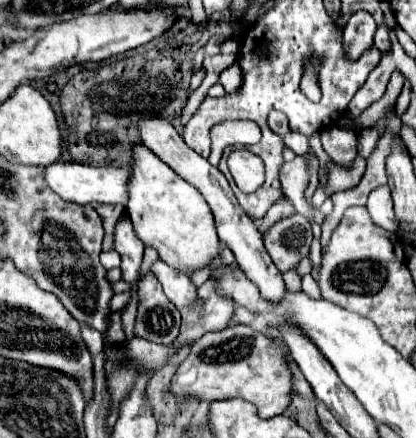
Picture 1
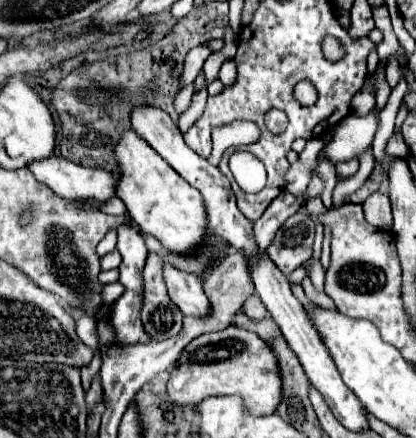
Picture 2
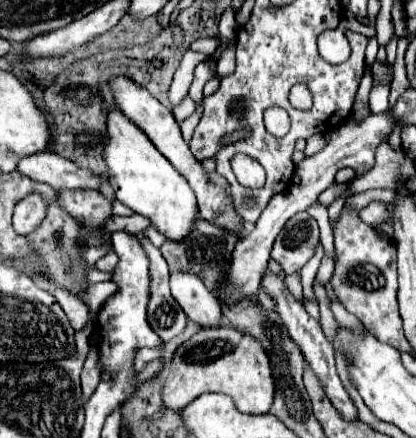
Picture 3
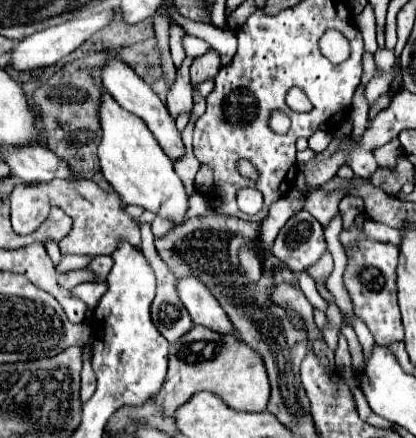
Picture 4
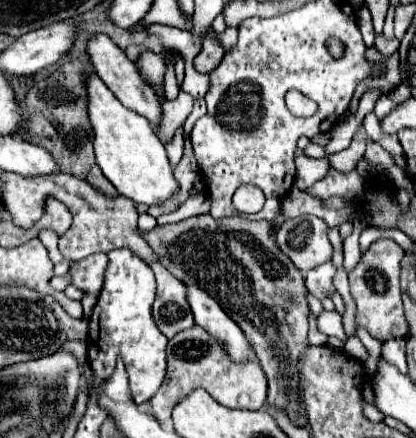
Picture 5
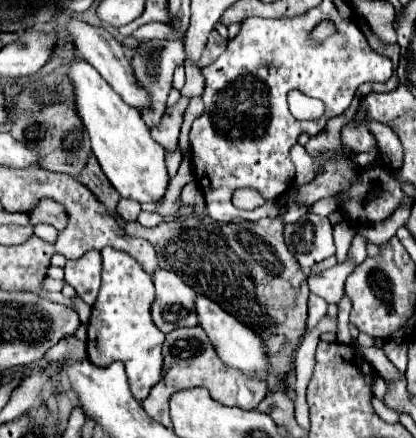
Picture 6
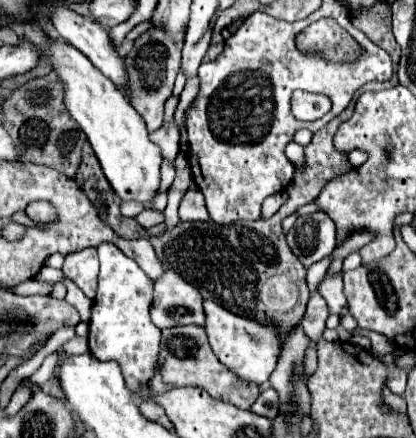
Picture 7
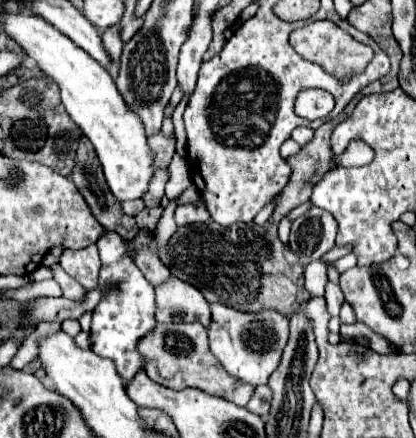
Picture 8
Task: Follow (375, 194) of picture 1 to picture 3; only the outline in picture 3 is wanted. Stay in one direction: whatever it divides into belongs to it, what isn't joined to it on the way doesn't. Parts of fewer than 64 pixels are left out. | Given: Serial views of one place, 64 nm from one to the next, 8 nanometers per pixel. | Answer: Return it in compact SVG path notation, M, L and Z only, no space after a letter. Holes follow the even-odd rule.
M370 202L366 208L360 210L360 218L370 226L382 226L388 222L388 204Z

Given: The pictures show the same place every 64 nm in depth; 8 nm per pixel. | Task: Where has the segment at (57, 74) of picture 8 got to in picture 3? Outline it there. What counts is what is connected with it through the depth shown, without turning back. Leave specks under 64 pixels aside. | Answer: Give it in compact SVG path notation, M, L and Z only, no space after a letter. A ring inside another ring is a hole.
M112 110L108 116L108 146L104 148L104 160L112 172L110 186L114 196L132 208L136 214L150 220L166 240L180 242L184 240L198 220L198 202L190 184L164 160L164 156L156 150L156 146L128 120L120 110Z

